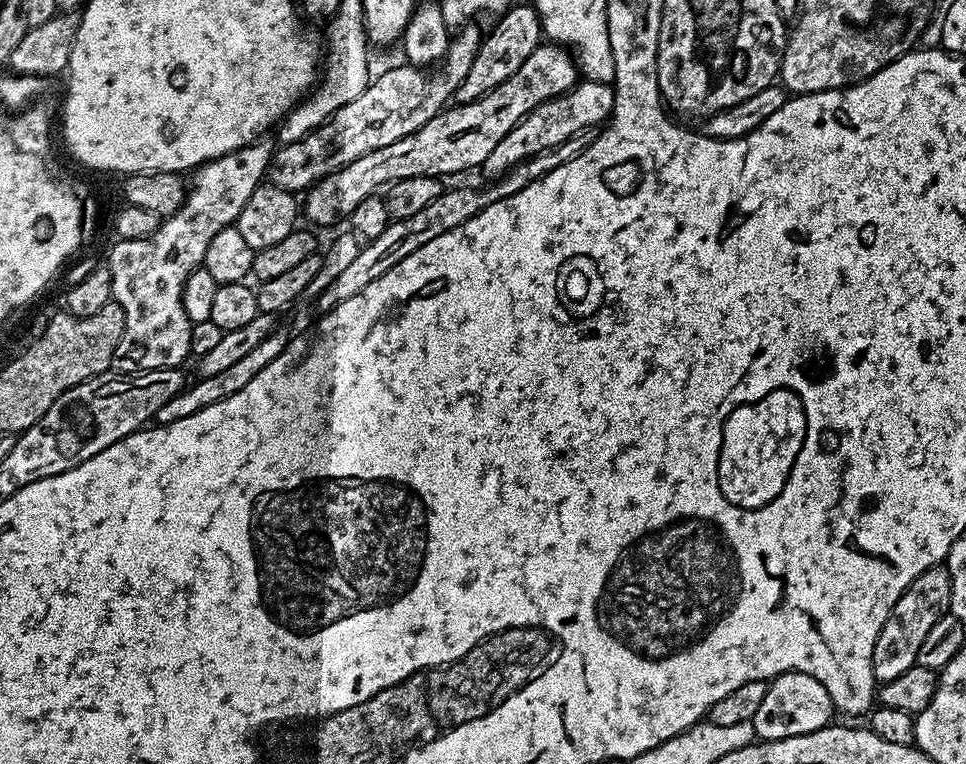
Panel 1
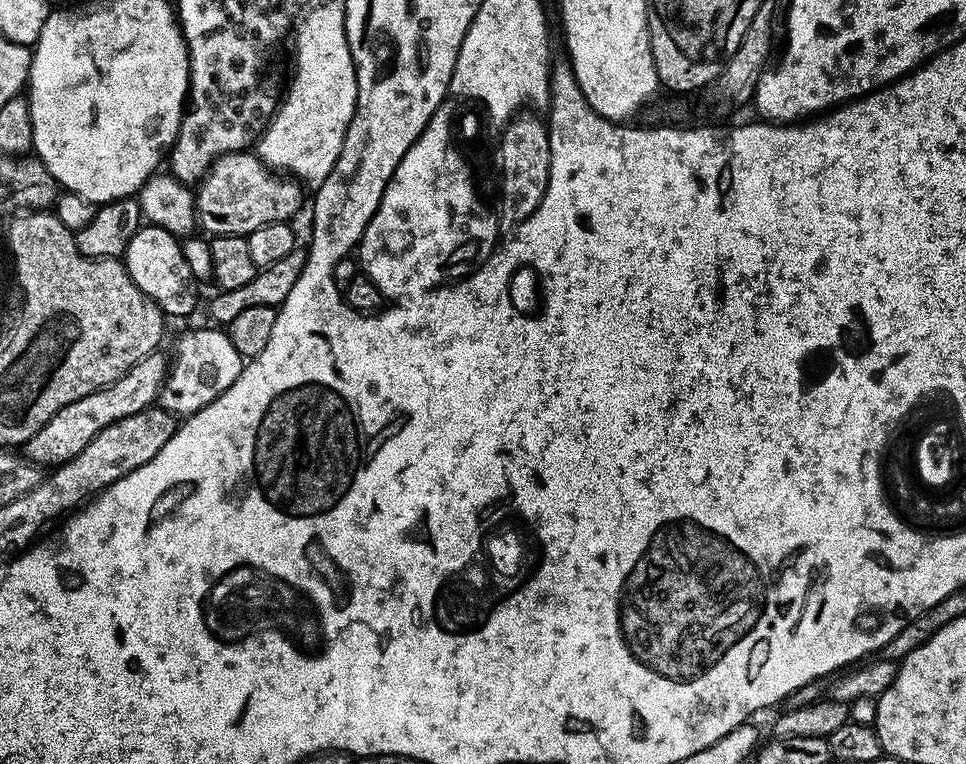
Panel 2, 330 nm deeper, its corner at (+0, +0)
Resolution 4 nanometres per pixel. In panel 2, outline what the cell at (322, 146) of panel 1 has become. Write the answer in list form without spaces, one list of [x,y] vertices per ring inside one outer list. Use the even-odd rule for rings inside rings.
[[[251,151],[226,154],[214,161],[195,189],[196,222],[212,236],[248,237],[263,224],[291,221],[304,200],[303,191],[295,179],[273,174]]]

